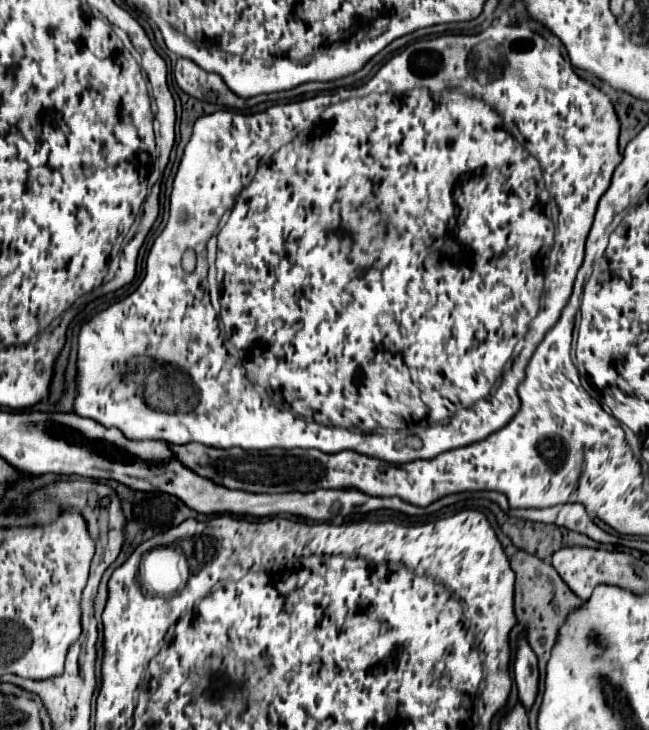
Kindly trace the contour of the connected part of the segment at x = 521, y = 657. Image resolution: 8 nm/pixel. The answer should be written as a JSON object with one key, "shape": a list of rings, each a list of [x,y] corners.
{"shape":[[[524,637],[518,641],[518,651],[516,651],[516,661],[514,661],[514,681],[518,687],[518,697],[522,705],[530,711],[536,695],[538,695],[538,661]]]}

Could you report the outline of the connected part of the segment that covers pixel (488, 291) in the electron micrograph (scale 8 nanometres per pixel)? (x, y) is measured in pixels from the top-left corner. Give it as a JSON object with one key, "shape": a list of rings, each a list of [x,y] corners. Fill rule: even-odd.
{"shape":[[[492,24],[478,34],[445,33],[436,36],[436,39],[410,43],[402,53],[394,55],[370,79],[368,85],[374,85],[372,91],[376,93],[368,93],[368,95],[364,93],[364,97],[350,97],[342,103],[328,105],[318,115],[316,115],[316,97],[312,97],[288,105],[274,105],[254,115],[244,115],[238,111],[216,111],[196,121],[194,133],[184,149],[184,157],[174,179],[174,191],[170,197],[170,221],[166,229],[158,235],[158,239],[154,241],[148,253],[144,281],[130,297],[98,313],[92,321],[88,321],[80,329],[80,337],[78,337],[80,395],[74,405],[76,415],[96,419],[106,427],[116,427],[128,439],[138,439],[138,441],[154,439],[154,441],[166,441],[174,445],[196,441],[218,449],[242,447],[242,449],[260,449],[260,451],[272,447],[280,447],[280,449],[302,447],[302,449],[318,449],[322,453],[338,453],[348,449],[348,451],[356,451],[398,465],[416,459],[434,459],[444,451],[452,451],[470,445],[474,441],[480,441],[490,433],[498,431],[500,427],[504,427],[516,415],[516,411],[520,409],[518,385],[526,377],[526,365],[532,353],[536,351],[544,335],[560,319],[562,309],[566,307],[572,295],[576,273],[584,261],[586,237],[592,227],[596,205],[602,197],[602,193],[586,193],[588,181],[576,179],[576,163],[580,163],[580,171],[606,171],[606,189],[608,189],[610,177],[618,167],[618,163],[622,161],[622,155],[618,151],[620,121],[614,111],[614,105],[598,87],[578,77],[570,61],[564,59],[562,53],[554,45],[550,45],[542,35],[530,31],[527,25],[494,25],[493,27]],[[266,143],[270,143],[270,157],[262,161],[262,155],[266,155]],[[544,179],[546,179],[546,187],[550,187],[556,193],[556,203],[560,209],[556,243],[554,243],[554,221],[546,215],[544,209],[546,201],[542,199],[542,193],[548,195],[544,189]],[[230,207],[232,207],[230,217],[228,215],[224,217],[224,221],[228,219],[228,223],[222,229],[222,241],[236,241],[236,243],[224,247],[224,251],[232,255],[230,261],[232,265],[228,271],[228,289],[224,289],[224,297],[222,297],[220,319],[224,323],[226,337],[234,343],[238,351],[238,359],[246,369],[246,373],[240,371],[238,361],[226,351],[222,343],[216,311],[208,296],[208,283],[206,283],[206,273],[208,273],[208,265],[204,261],[206,243],[216,231],[220,217]],[[552,245],[554,245],[552,251],[556,253],[556,267],[546,277],[546,291],[544,291],[544,275],[542,275],[544,257]],[[186,247],[198,251],[198,265],[192,273],[186,273],[180,263]],[[512,353],[514,353],[512,367],[508,367],[508,371],[502,373]],[[136,357],[146,357],[144,361],[148,363],[150,369],[156,369],[158,365],[174,363],[178,365],[178,369],[182,367],[182,371],[156,371],[154,381],[158,383],[150,391],[144,389],[140,391],[134,381],[125,379],[126,366]],[[400,435],[418,435],[422,445],[418,447],[400,445]]]}

